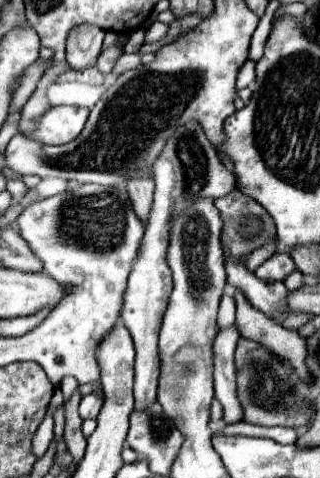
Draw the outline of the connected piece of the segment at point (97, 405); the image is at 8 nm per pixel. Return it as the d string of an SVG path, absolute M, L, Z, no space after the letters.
M89 393L81 399L81 405L79 405L79 415L81 419L95 419L99 409L101 409L101 403L103 403L103 395L97 395L97 393Z

